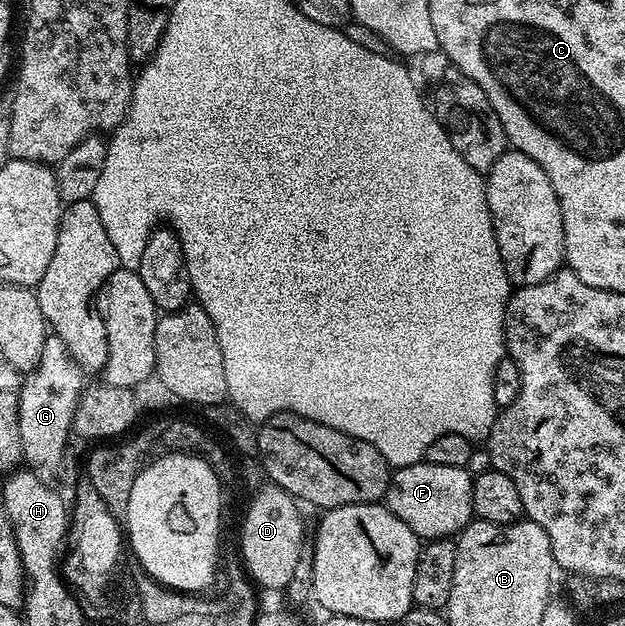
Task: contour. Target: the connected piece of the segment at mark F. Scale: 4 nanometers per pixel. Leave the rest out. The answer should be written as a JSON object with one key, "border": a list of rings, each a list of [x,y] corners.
{"border":[[[426,461],[400,466],[391,475],[385,505],[423,540],[451,538],[475,518],[473,512],[473,475],[461,467],[445,467]]]}

